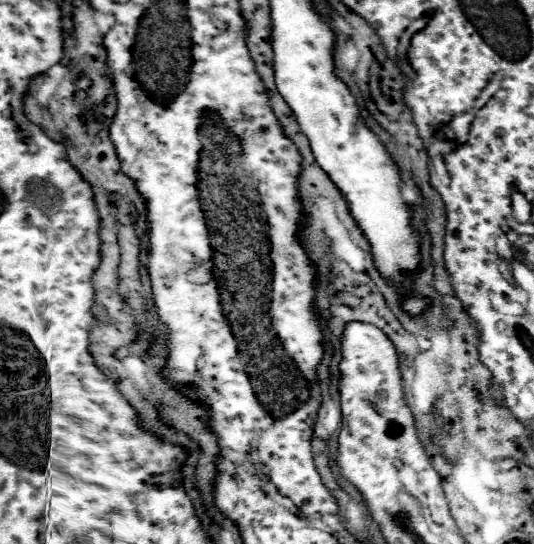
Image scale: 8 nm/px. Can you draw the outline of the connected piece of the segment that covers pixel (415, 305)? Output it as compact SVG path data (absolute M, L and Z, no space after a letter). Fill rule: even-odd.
M412 294L404 296L404 310L410 312L410 314L420 314L428 304L430 304L428 298L418 298L418 296L412 296Z

